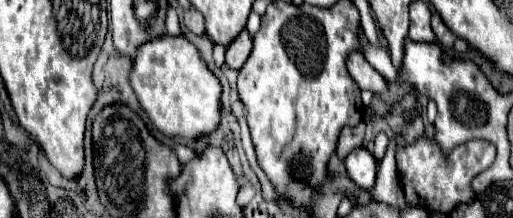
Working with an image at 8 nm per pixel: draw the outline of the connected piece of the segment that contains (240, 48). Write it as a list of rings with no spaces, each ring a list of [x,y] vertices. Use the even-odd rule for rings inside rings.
[[[242,30],[234,42],[226,48],[226,64],[232,70],[240,70],[244,66],[244,58],[248,58],[252,52],[252,36],[248,30]]]

